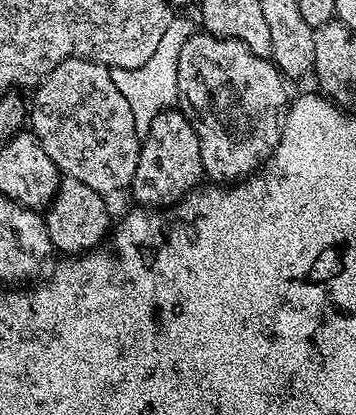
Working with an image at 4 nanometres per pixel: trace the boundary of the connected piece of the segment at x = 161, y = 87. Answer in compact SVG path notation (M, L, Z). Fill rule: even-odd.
M172 18L169 29L165 29L161 42L153 52L153 57L145 61L137 69L121 69L120 67L110 68L113 82L122 96L129 101L129 106L133 109L133 120L136 131L139 136L145 136L149 133L149 127L153 125L153 119L157 113L174 108L177 100L180 98L179 82L177 81L177 61L181 57L181 47L185 41L189 41L191 35L196 34L197 27L187 19Z

